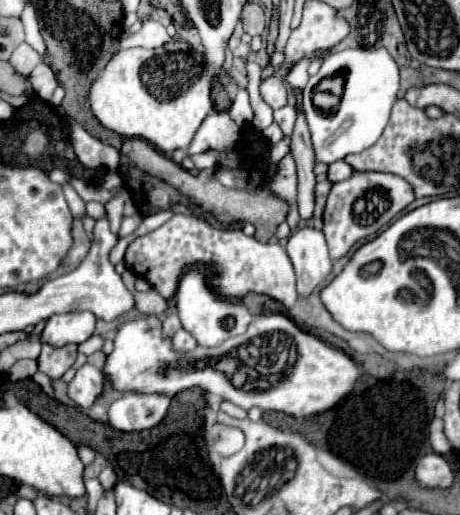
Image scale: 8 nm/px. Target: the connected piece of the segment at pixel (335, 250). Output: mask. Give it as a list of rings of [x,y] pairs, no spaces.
[[[355,172],[349,180],[337,182],[331,188],[325,206],[325,240],[333,260],[343,258],[353,244],[363,238],[375,236],[383,226],[387,226],[403,208],[407,208],[415,200],[413,186],[395,176],[395,174],[379,174],[379,172]]]

